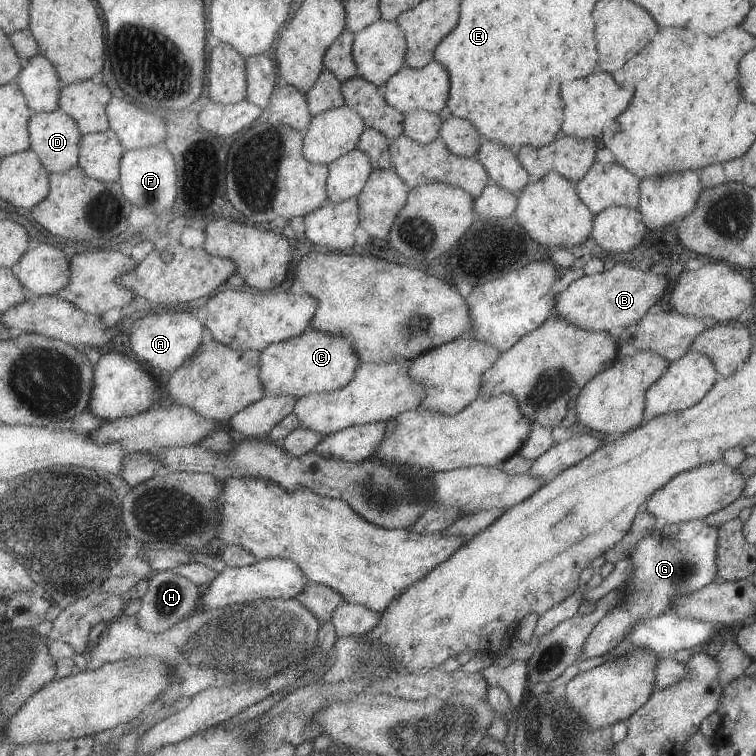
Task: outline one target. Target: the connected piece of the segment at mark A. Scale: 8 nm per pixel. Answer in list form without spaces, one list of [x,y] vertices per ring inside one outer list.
[[[170,311],[161,314],[147,314],[133,324],[131,342],[137,352],[137,359],[144,359],[151,366],[159,370],[173,373],[191,358],[200,349],[208,332],[205,323],[195,318],[193,312]]]

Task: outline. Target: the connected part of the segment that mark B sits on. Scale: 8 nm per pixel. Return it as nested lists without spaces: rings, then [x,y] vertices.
[[[617,262],[609,270],[583,275],[572,281],[565,290],[555,295],[553,310],[559,318],[563,318],[563,322],[569,322],[581,330],[617,332],[639,322],[649,307],[660,300],[667,282],[665,276],[657,276],[644,268],[633,268],[627,262]]]

